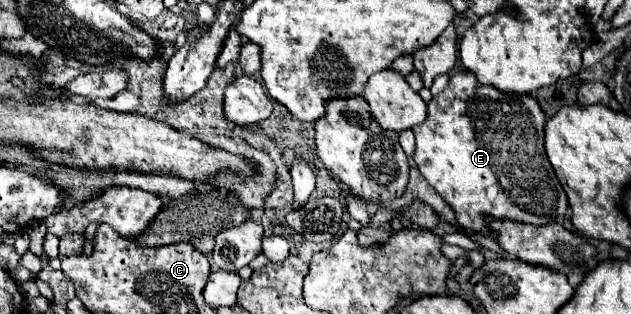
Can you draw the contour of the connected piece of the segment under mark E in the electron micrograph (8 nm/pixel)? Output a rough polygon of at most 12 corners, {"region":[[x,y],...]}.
{"region":[[464,70],[414,128],[414,162],[466,232],[562,224],[532,96]]}

